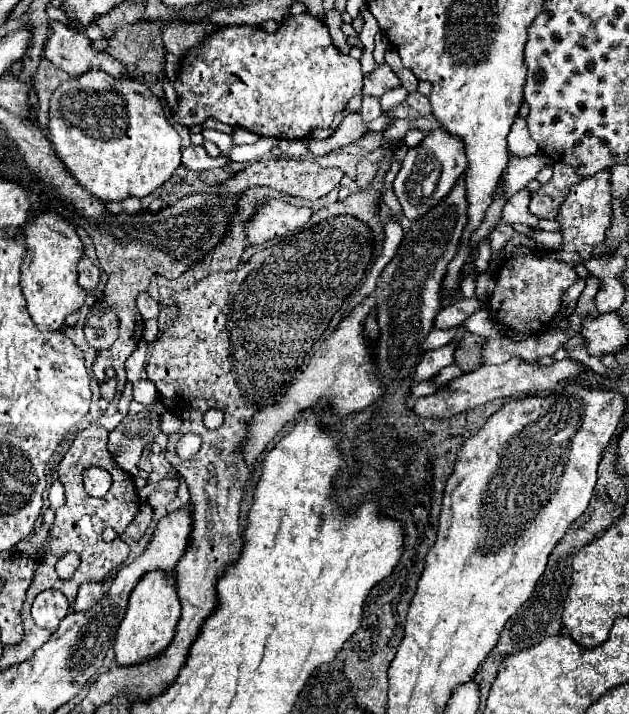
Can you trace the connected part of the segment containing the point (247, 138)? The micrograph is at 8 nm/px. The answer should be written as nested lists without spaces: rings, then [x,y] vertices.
[[[238,128],[234,134],[232,134],[232,142],[234,144],[252,144],[258,140],[258,134],[250,132],[250,130],[244,130],[244,128]]]

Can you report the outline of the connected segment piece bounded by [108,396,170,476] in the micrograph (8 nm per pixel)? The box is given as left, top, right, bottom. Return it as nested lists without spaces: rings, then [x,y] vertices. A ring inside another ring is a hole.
[[[160,396],[146,406],[132,400],[124,420],[110,432],[110,452],[114,454],[118,466],[130,476],[138,476],[138,460],[144,448],[154,442],[156,434],[160,434],[160,422],[166,412],[170,410],[166,410]]]

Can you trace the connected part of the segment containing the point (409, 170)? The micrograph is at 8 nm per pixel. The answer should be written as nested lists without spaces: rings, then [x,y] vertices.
[[[444,128],[432,130],[416,148],[410,148],[402,168],[394,180],[394,192],[402,204],[402,212],[408,220],[416,220],[436,206],[454,186],[458,176],[468,168],[462,138],[450,136]]]

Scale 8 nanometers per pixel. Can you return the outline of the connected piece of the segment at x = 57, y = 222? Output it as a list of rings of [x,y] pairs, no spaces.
[[[54,210],[42,212],[34,218],[34,224],[26,228],[28,252],[22,260],[20,284],[28,302],[30,316],[40,332],[56,332],[62,328],[68,314],[78,312],[86,302],[86,290],[78,288],[78,260],[84,254],[84,246],[76,230],[62,220]]]

